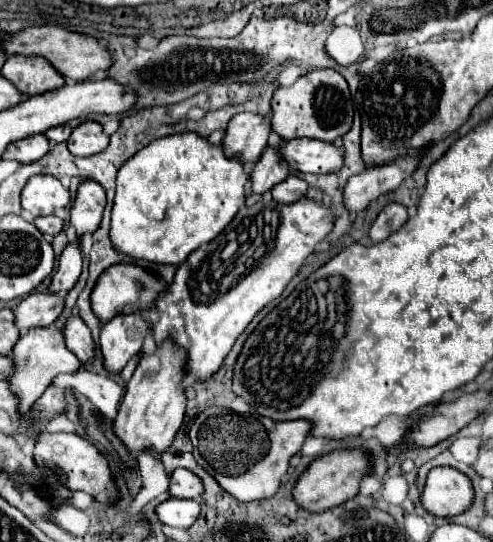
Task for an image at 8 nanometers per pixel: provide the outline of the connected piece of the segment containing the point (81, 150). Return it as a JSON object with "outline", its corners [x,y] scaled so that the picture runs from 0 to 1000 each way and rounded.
{"outline":[[[174,223],[158,231],[138,256],[138,279],[154,290],[183,290],[211,279],[215,271],[219,271],[219,249],[195,223]]]}

